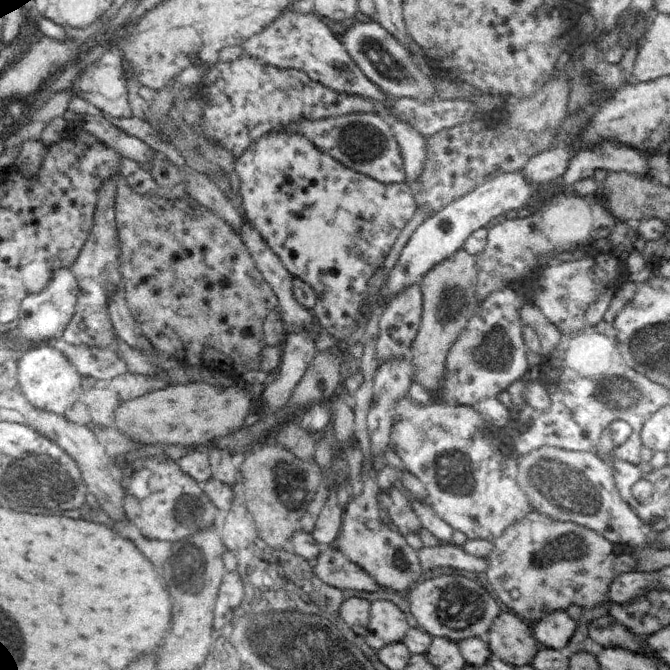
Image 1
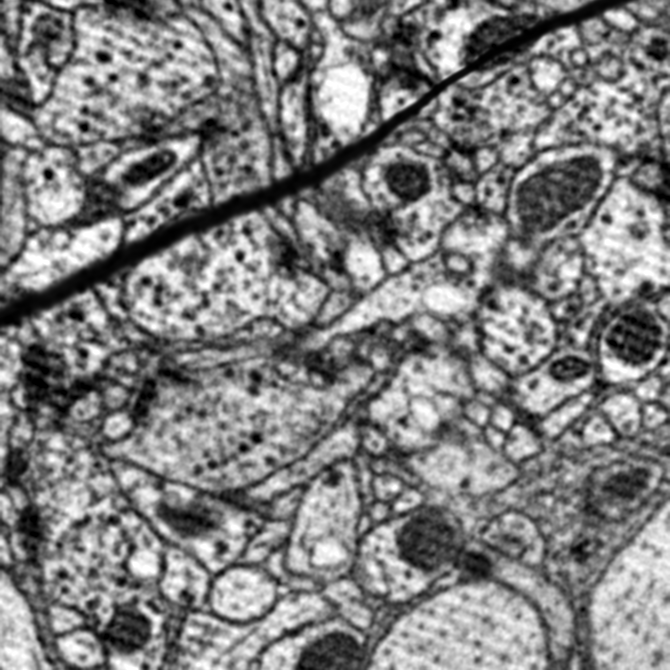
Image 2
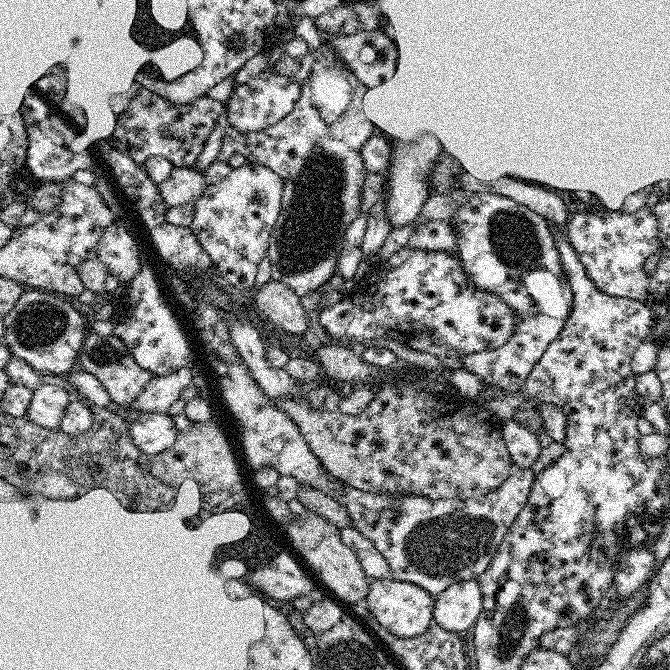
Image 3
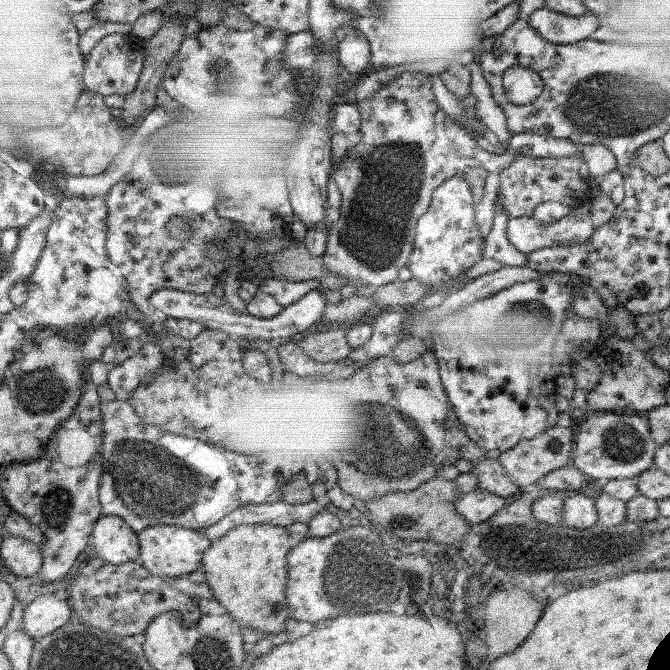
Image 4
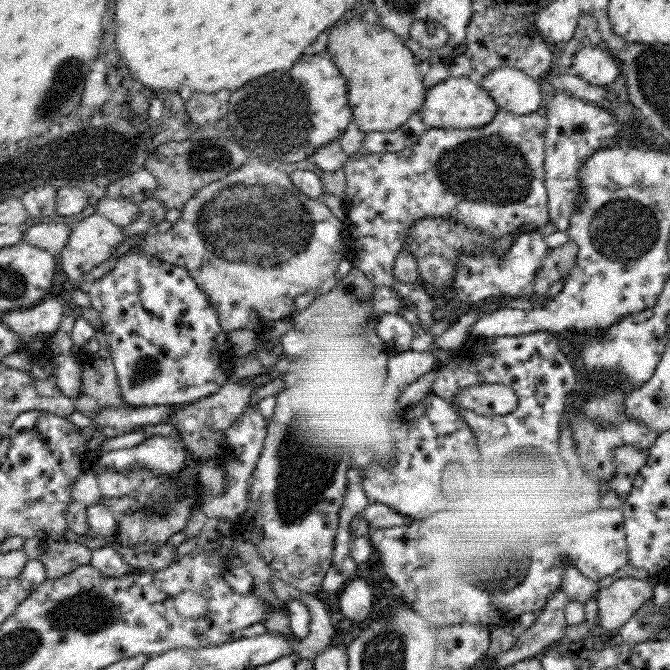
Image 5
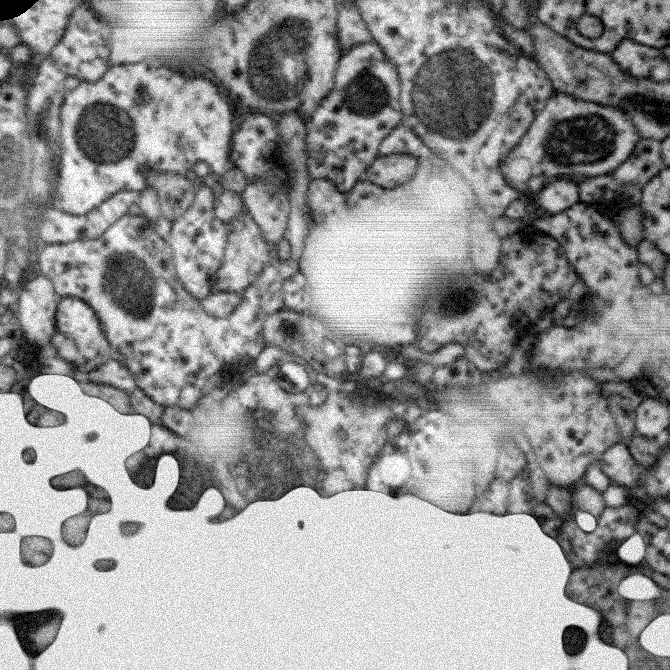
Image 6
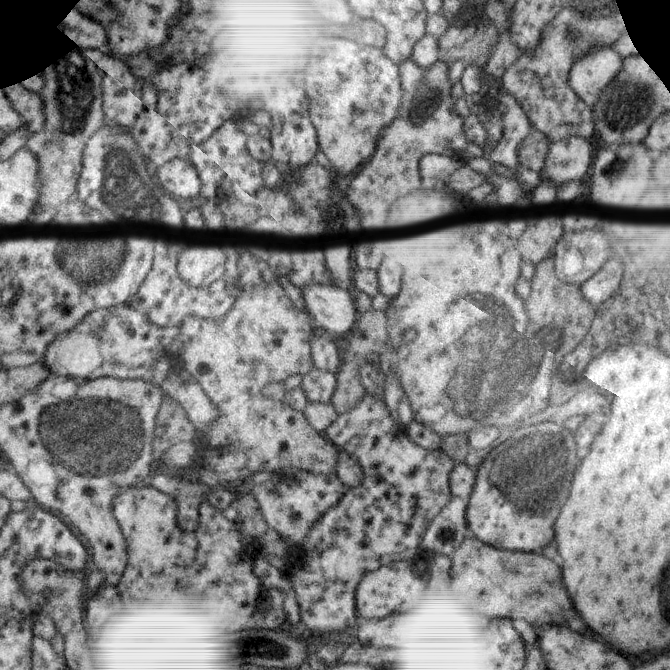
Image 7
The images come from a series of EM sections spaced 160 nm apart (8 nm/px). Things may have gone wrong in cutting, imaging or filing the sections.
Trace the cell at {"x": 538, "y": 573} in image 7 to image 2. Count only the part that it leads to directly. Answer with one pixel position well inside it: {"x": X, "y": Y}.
{"x": 323, "y": 545}

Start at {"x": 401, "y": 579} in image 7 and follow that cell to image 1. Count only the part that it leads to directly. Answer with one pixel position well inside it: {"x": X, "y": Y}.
{"x": 48, "y": 379}

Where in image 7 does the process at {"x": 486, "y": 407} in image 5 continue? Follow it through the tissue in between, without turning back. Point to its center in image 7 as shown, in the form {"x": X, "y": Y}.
{"x": 266, "y": 338}

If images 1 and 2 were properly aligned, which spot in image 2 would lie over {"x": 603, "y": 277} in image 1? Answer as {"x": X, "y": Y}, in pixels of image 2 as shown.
{"x": 408, "y": 78}

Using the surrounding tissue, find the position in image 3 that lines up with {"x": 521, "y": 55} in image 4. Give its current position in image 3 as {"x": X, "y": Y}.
{"x": 247, "y": 18}

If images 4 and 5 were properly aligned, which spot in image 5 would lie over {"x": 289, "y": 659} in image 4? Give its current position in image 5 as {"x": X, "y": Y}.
{"x": 326, "y": 18}

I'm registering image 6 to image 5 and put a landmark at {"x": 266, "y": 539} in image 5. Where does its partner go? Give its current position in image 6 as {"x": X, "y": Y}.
{"x": 547, "y": 299}

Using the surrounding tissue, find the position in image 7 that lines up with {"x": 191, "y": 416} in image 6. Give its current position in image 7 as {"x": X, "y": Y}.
{"x": 455, "y": 464}

